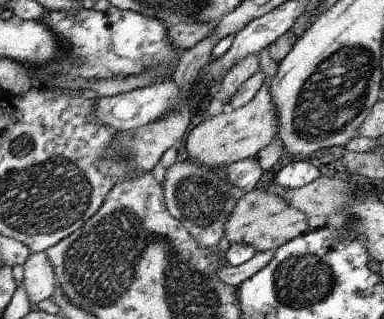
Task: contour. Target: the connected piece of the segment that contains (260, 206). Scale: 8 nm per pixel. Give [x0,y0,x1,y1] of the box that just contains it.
[221,187,307,253]

